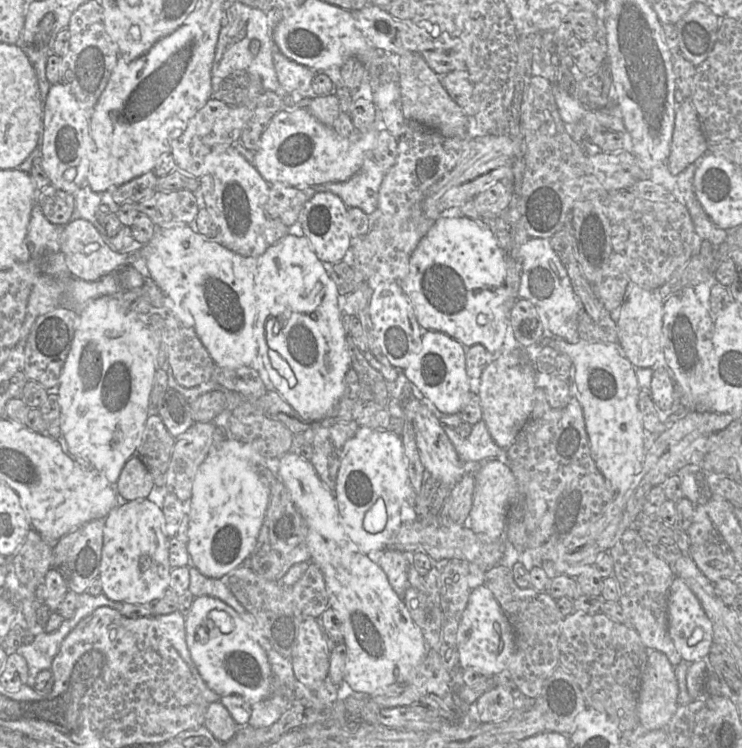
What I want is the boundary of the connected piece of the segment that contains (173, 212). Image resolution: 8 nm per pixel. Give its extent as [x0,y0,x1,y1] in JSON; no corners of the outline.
[135,189,199,228]

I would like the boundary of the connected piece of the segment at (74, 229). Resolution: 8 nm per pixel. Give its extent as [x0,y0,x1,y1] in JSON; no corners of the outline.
[60,219,143,281]

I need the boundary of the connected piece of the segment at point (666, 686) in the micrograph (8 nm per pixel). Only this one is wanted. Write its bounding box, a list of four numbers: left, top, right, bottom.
[638,650,679,730]

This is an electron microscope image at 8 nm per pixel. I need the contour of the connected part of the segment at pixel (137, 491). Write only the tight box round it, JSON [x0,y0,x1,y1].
[115,454,154,501]

